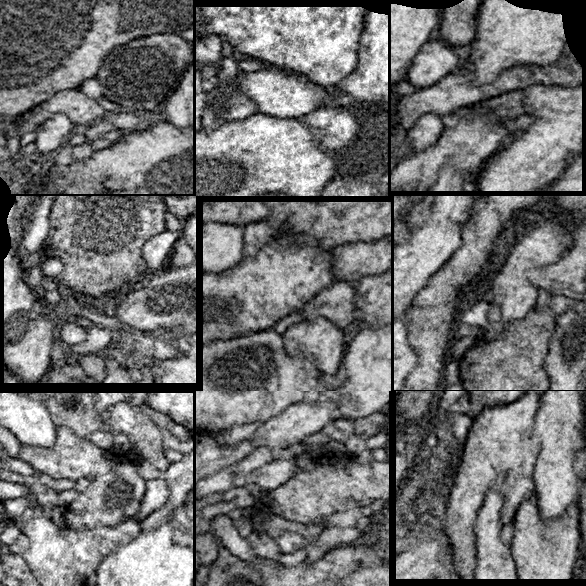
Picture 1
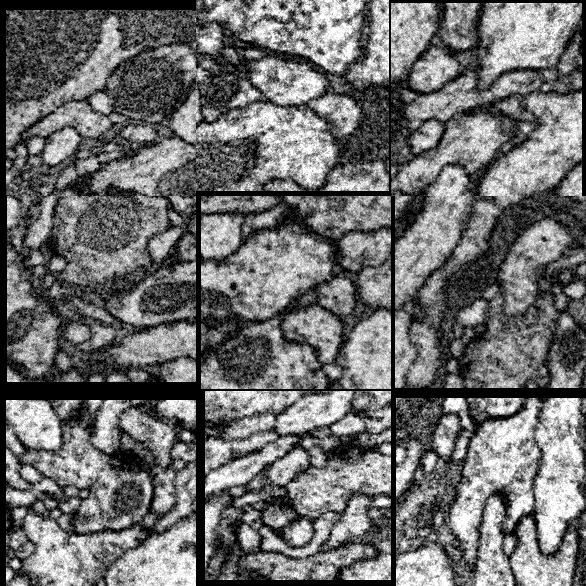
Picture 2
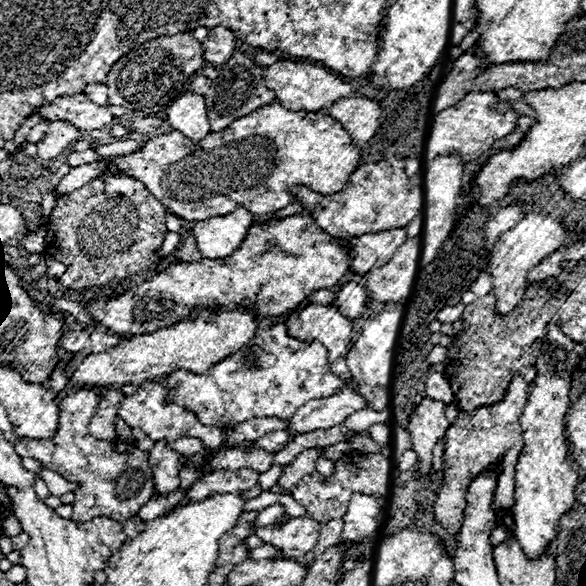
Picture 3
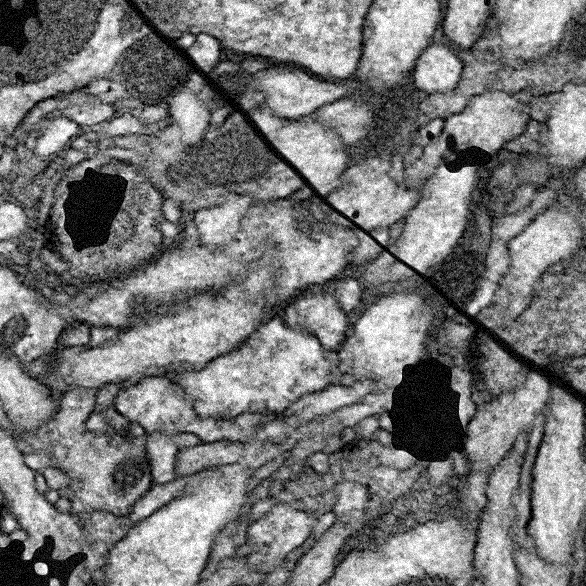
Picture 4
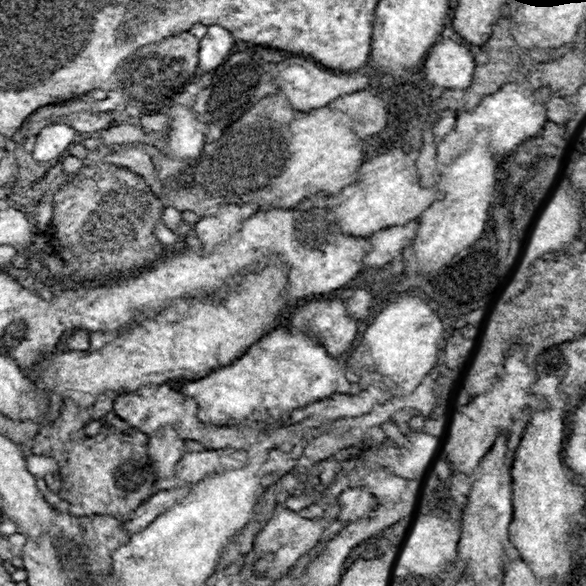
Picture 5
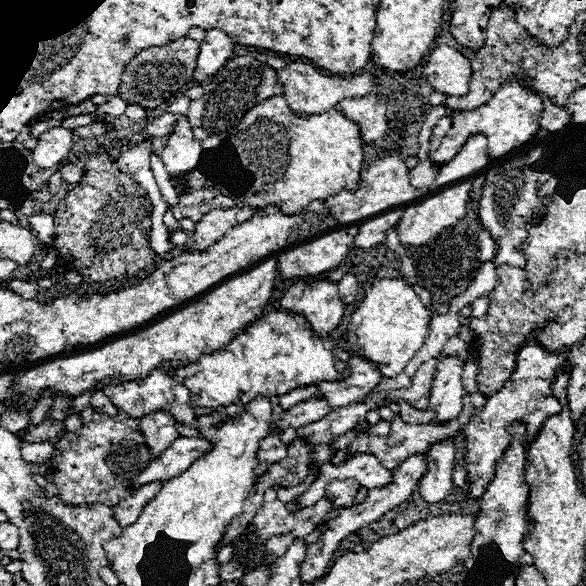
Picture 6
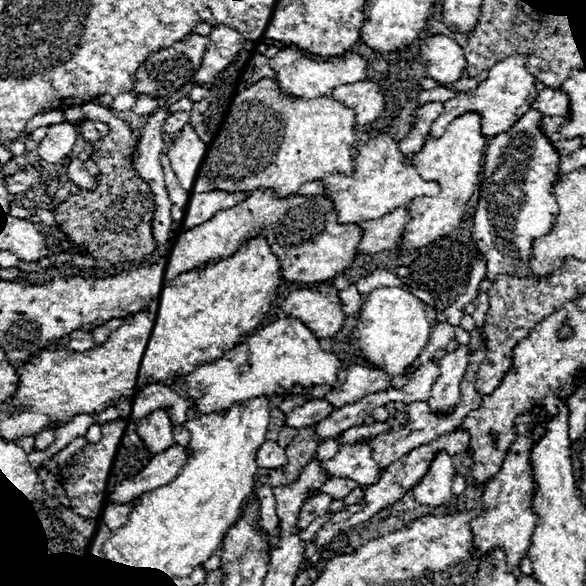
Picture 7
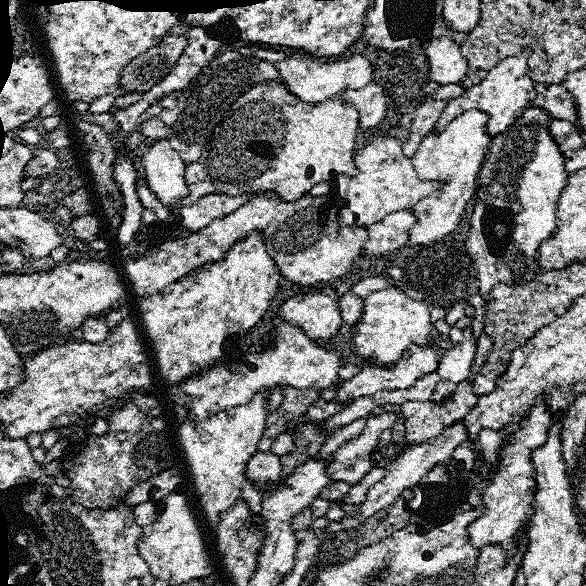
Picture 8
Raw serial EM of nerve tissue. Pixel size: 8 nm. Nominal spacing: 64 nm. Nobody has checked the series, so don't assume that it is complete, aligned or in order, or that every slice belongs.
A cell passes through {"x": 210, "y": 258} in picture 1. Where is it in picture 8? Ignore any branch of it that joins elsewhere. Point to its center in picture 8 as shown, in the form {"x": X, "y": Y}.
{"x": 197, "y": 217}

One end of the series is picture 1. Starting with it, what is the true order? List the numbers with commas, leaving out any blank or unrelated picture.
1, 2, 3, 4, 5, 6, 7, 8

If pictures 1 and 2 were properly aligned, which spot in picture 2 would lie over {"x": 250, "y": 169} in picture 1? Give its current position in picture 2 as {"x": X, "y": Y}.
{"x": 251, "y": 157}

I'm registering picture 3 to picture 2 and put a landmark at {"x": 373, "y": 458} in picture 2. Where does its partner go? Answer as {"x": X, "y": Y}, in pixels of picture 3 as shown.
{"x": 379, "y": 466}

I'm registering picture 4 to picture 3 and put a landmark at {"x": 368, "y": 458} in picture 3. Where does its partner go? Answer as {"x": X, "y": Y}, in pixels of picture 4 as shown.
{"x": 358, "y": 452}

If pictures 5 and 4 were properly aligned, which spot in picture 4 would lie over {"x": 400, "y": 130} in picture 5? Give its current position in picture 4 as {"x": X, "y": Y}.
{"x": 388, "y": 132}

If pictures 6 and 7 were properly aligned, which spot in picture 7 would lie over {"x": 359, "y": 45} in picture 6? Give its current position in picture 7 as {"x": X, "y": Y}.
{"x": 347, "y": 34}

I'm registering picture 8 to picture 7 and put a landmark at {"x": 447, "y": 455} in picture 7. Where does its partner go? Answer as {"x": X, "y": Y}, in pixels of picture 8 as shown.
{"x": 443, "y": 459}

